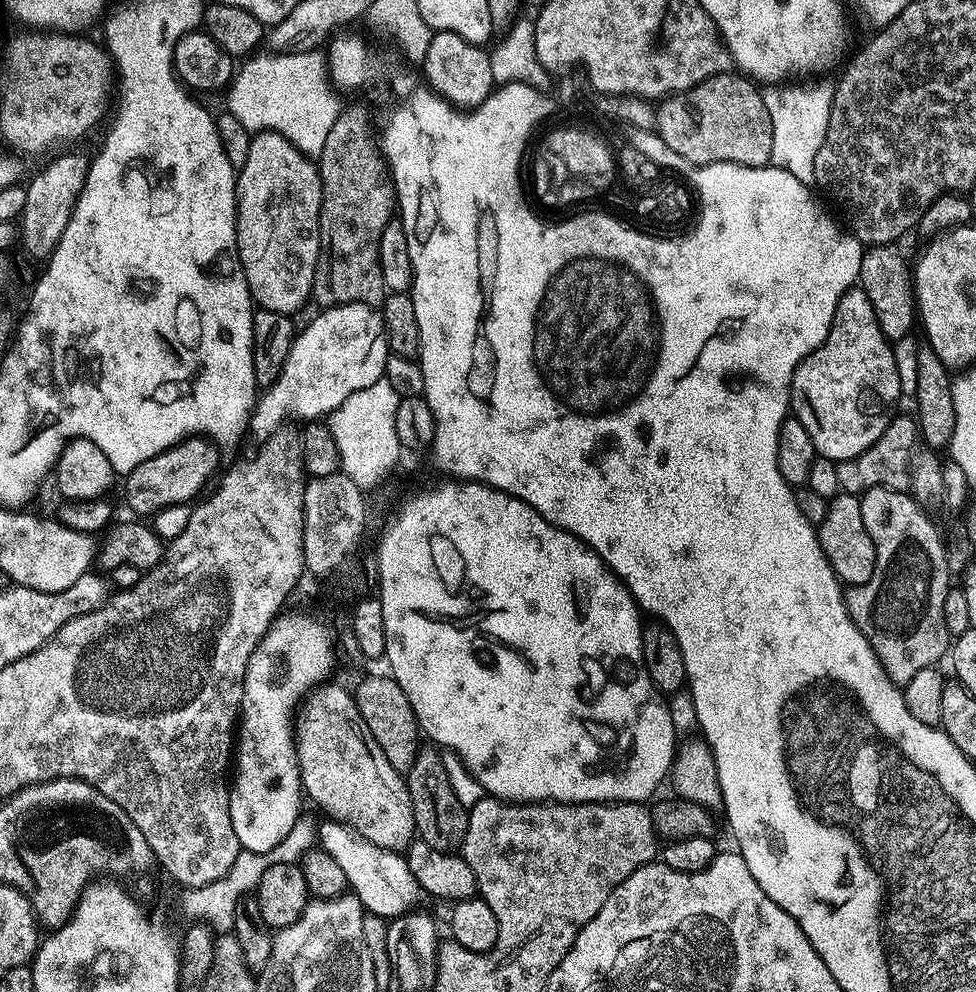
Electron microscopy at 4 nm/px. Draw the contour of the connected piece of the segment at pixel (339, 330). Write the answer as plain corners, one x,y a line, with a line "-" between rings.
338,304
335,308
326,308
317,313
305,328
301,327
297,331
282,374
257,399
256,409
252,411
253,429
265,428
265,433
270,434
281,427
282,418
290,412
301,416
304,422
319,421
342,406
342,402
346,402
354,390
366,390
366,386
374,386
376,381
383,379
385,363
389,357
383,338
383,313
370,304

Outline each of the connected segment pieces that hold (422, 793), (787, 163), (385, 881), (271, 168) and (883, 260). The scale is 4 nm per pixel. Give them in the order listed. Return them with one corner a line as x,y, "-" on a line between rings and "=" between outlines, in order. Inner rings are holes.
432,746
421,747
418,758
414,758
414,766
410,766
406,773
406,779
414,810
416,836
434,850
456,852
466,838
469,809
458,802
454,786
450,786
450,778
446,775
446,766
442,766
440,752
=
768,86
763,89
766,110
770,114
772,126
772,158
771,163
777,168
786,170
798,178
798,182
815,185
814,158
818,158
818,150
822,150
826,138
826,126
830,122
833,89
828,88
784,88
788,86
=
335,822
319,825
318,844
330,854
330,858
334,858
334,862
338,862
338,866
342,866
342,874
346,874
348,879
348,888
359,898
367,913
395,918
413,911
419,905
416,903
422,899
420,886
414,874
410,874
410,866
401,853
374,846
374,842
362,838
362,834
353,828
=
258,132
250,142
250,155
246,157
246,166
238,169
236,178
236,245
242,262
242,270
246,274
248,289
252,295
253,305
274,310
278,314
292,316
303,306
309,303
312,294
312,283
316,273
316,263
320,253
320,211
322,210
322,178
319,167
304,153
300,152
289,140
282,138
277,132
=
890,244
871,245
862,258
858,281
858,287
864,291
866,298
870,298
870,306
874,306
874,318
878,318
878,326
882,326
884,335
893,342
899,342
918,324
914,272
898,249

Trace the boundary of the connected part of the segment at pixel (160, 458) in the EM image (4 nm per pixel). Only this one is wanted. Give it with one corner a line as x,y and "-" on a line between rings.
188,437
162,454
140,463
133,472
127,473
125,479
128,481
124,484
124,500
129,510
137,512
140,515
137,517
148,518
144,516
152,516
163,508
172,508
187,500
195,501
209,487
208,479
217,475
220,455
219,447
212,441
204,437

